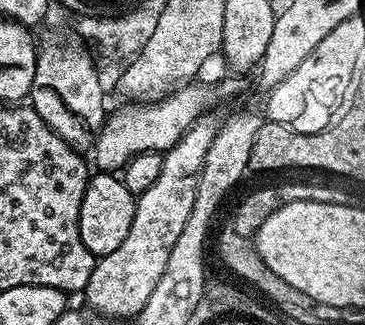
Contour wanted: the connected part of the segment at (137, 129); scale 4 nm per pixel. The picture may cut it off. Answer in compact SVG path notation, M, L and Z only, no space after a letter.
M229 75L222 85L197 85L186 83L180 89L174 89L161 101L150 101L136 107L121 107L108 114L100 129L96 130L91 146L92 164L101 171L121 171L125 164L141 153L164 154L180 139L194 122L210 112L220 101L233 97L245 89L246 78L241 75Z

